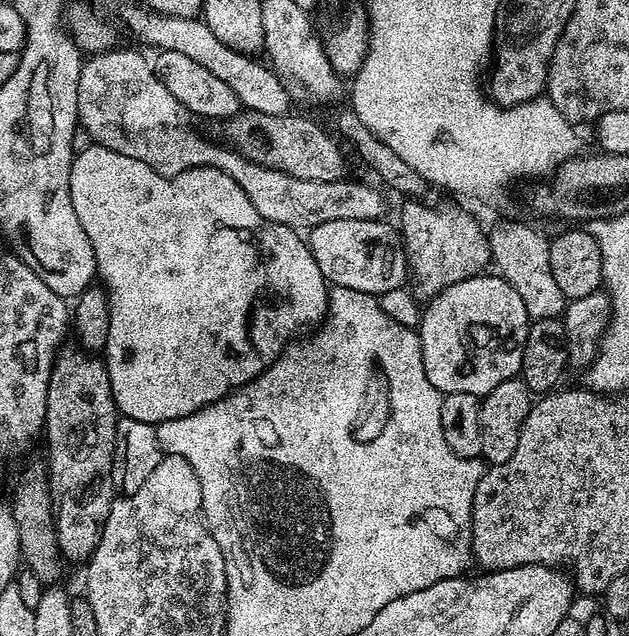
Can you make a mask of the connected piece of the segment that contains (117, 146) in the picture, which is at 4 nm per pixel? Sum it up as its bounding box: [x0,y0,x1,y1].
[78,46,386,230]

